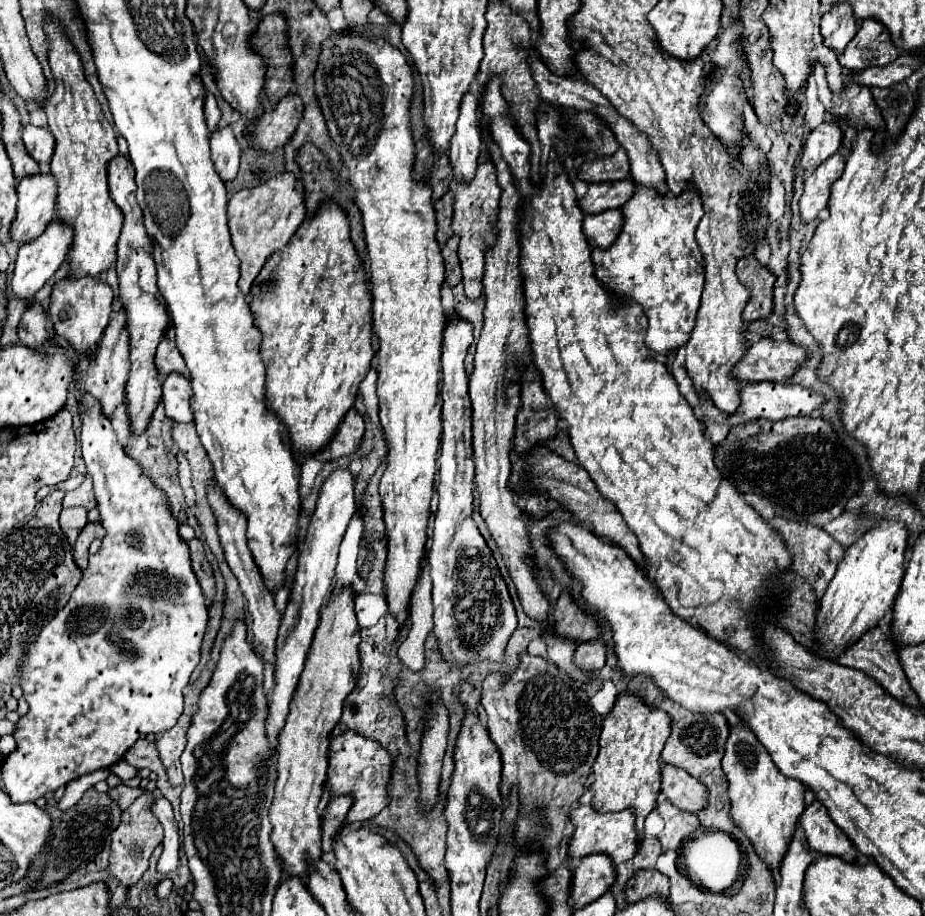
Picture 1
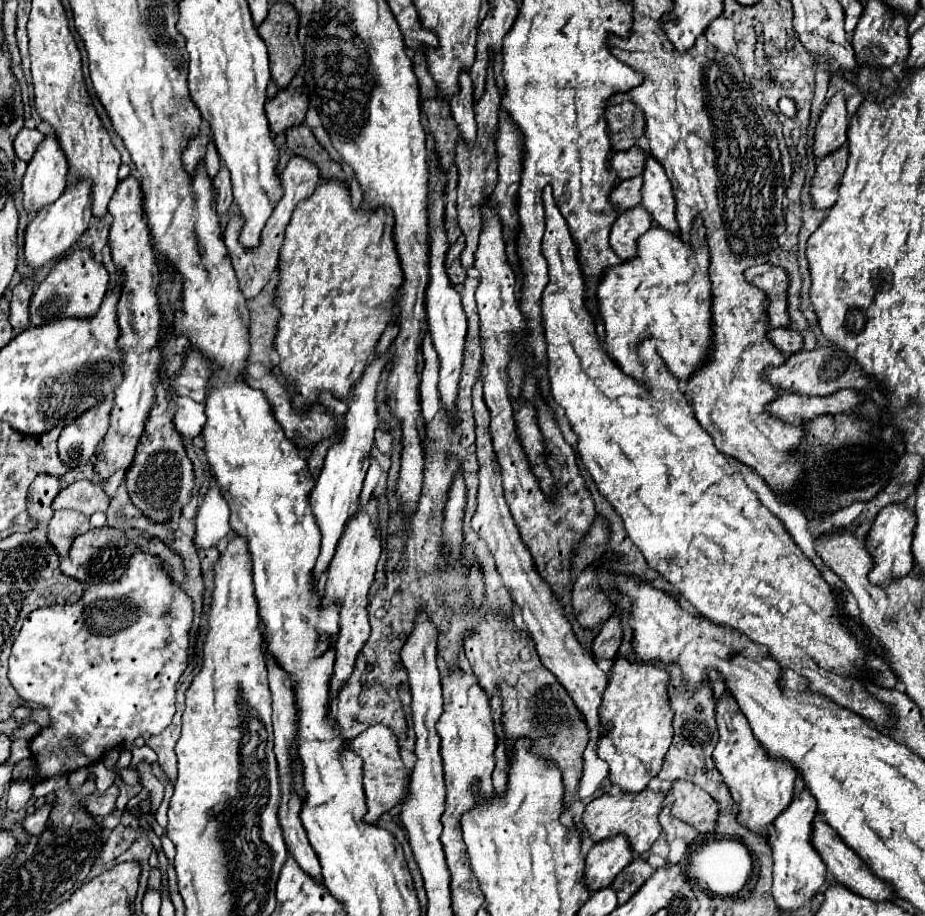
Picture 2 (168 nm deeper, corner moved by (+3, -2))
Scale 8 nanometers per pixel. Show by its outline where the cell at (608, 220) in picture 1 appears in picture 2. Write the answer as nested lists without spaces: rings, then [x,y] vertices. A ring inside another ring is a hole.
[[[640,205],[630,211],[622,211],[620,217],[614,221],[614,225],[610,227],[610,247],[614,249],[614,253],[620,259],[634,257],[636,239],[642,233],[646,233],[646,229],[650,229],[650,223],[652,217]]]

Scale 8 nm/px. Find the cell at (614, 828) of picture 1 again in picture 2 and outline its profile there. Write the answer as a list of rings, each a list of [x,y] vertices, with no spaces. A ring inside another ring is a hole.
[[[644,789],[642,793],[636,793],[636,795],[622,793],[622,791],[610,791],[586,805],[586,811],[582,815],[582,827],[594,843],[614,837],[614,835],[626,835],[632,853],[640,855],[652,847],[652,843],[658,839],[662,831],[658,823],[658,813],[662,809],[664,797],[666,793],[652,793],[650,789]]]

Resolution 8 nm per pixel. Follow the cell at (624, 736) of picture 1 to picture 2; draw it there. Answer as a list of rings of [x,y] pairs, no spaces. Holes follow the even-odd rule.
[[[616,659],[614,669],[608,677],[608,687],[602,697],[600,705],[600,725],[610,727],[606,729],[596,743],[596,753],[602,761],[608,763],[608,779],[614,787],[618,787],[624,793],[640,793],[648,787],[648,783],[660,773],[664,755],[672,743],[672,709],[666,699],[666,683],[668,673],[658,669],[656,665],[636,665],[628,663],[626,659]]]

